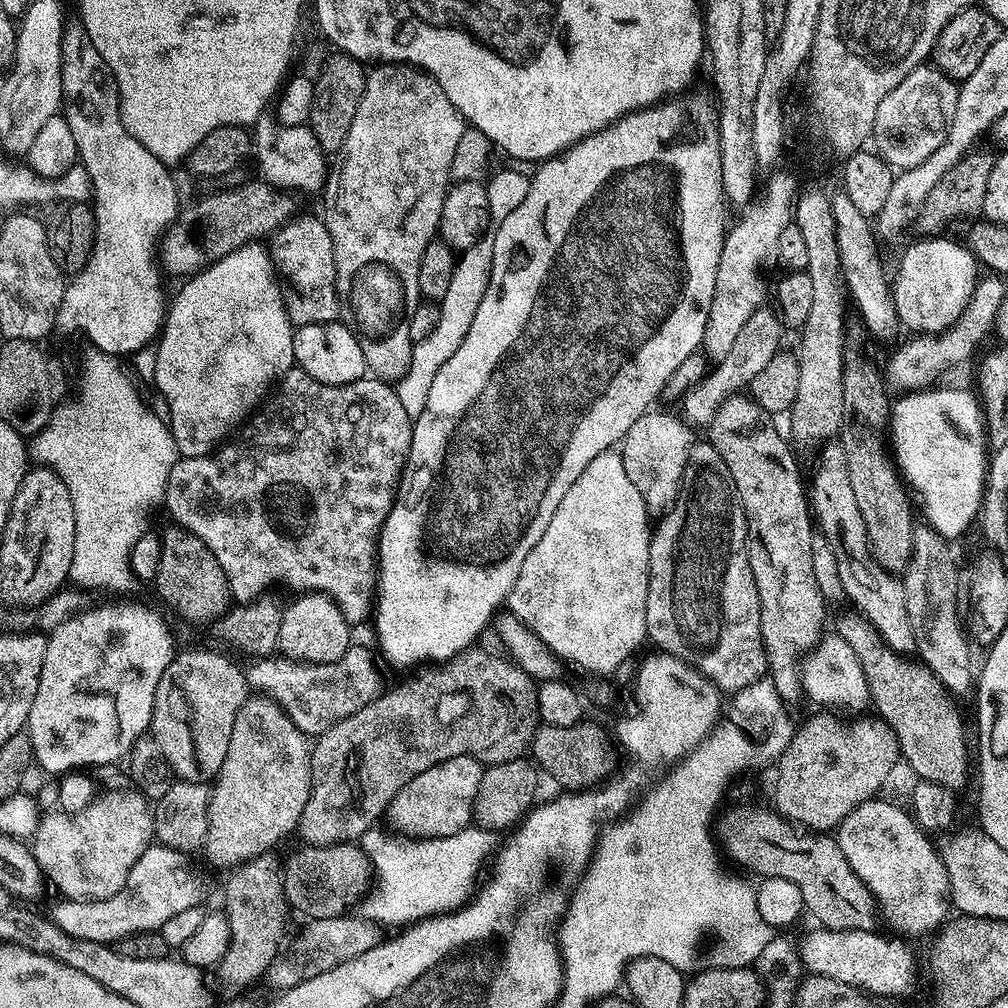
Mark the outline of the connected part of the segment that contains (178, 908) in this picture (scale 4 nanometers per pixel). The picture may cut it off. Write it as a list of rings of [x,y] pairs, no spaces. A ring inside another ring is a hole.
[[[153,843],[142,858],[134,862],[134,870],[130,870],[128,882],[118,894],[109,900],[64,898],[56,909],[51,909],[50,915],[66,934],[90,942],[115,945],[140,932],[158,932],[170,918],[182,914],[182,910],[198,908],[205,903],[204,884],[188,860],[191,859],[183,852]]]

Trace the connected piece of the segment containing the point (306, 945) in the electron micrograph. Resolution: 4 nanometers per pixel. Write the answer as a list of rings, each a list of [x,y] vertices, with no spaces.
[[[360,914],[308,920],[304,925],[305,928],[293,940],[291,937],[287,941],[286,947],[274,958],[274,962],[268,968],[266,981],[268,980],[270,987],[276,988],[272,990],[293,988],[310,978],[318,978],[318,974],[326,970],[334,970],[334,966],[342,966],[342,962],[350,962],[350,958],[358,958],[358,954],[366,954],[366,950],[370,950],[382,940],[379,932],[381,929]]]

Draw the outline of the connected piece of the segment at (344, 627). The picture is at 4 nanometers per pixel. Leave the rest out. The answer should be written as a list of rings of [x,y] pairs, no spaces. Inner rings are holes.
[[[319,592],[300,594],[295,599],[289,608],[283,609],[279,651],[287,659],[305,664],[325,664],[342,658],[342,654],[346,654],[346,650],[353,647],[354,641],[353,629],[339,606],[329,596],[322,596]]]

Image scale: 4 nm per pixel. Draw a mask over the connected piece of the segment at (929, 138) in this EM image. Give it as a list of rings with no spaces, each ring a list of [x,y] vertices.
[[[935,66],[910,70],[910,74],[906,74],[906,78],[902,78],[902,82],[898,82],[878,105],[870,137],[874,151],[894,170],[913,168],[926,162],[946,138],[959,93],[959,87]]]

